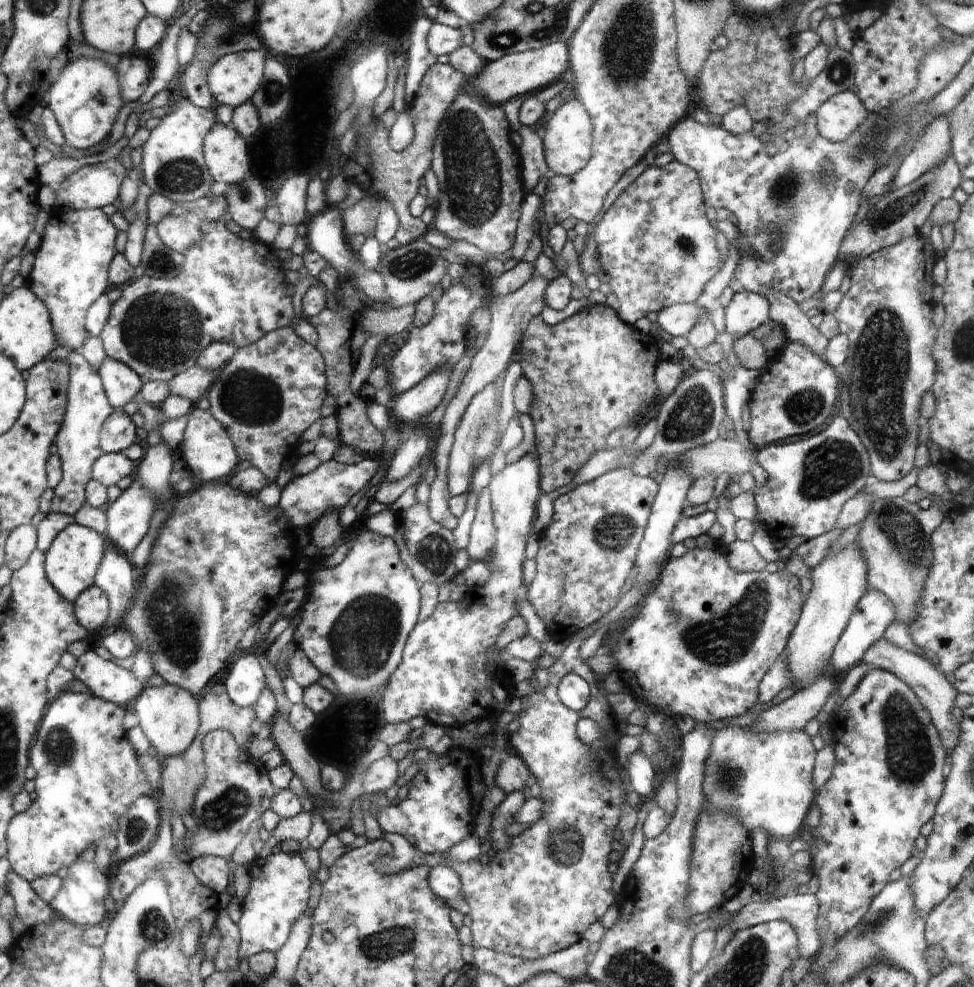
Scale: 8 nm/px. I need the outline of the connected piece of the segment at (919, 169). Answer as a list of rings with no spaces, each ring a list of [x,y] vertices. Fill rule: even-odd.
[[[941,115],[938,120],[928,124],[924,136],[915,141],[914,148],[902,159],[892,189],[911,184],[940,164],[940,160],[946,160],[952,150],[951,136],[949,115]]]

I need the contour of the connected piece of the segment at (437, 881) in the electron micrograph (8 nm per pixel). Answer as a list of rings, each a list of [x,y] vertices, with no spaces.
[[[434,866],[428,872],[428,888],[462,915],[470,913],[470,906],[461,896],[460,876],[450,866]]]

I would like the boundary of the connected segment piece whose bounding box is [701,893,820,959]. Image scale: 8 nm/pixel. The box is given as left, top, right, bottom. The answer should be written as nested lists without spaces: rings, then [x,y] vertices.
[[[788,893],[785,896],[778,897],[777,899],[768,899],[764,902],[750,902],[742,907],[738,913],[729,915],[723,909],[711,912],[709,919],[701,926],[704,929],[711,929],[715,933],[724,926],[730,926],[732,930],[749,928],[761,923],[769,921],[785,921],[794,928],[796,932],[796,942],[798,942],[798,958],[811,958],[816,957],[816,952],[820,948],[820,936],[818,932],[818,898],[815,894],[800,894]]]

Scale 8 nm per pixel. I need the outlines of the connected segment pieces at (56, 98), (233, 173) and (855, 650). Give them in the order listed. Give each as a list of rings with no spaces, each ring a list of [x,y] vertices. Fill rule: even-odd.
[[[100,58],[68,59],[45,97],[65,144],[76,149],[89,149],[104,142],[112,134],[118,110],[124,106],[117,69]]]
[[[218,122],[205,137],[204,156],[216,182],[238,184],[249,174],[248,146],[231,125]]]
[[[869,587],[854,608],[844,633],[840,636],[836,647],[834,648],[830,663],[836,672],[844,672],[848,668],[853,668],[863,660],[866,650],[873,646],[878,640],[883,638],[884,631],[893,623],[896,616],[896,608],[891,600],[888,600],[882,592]]]

